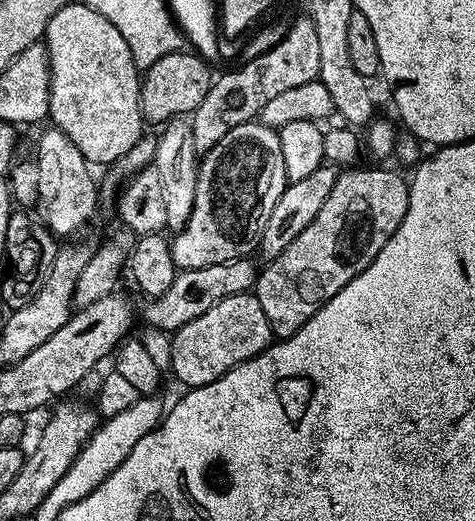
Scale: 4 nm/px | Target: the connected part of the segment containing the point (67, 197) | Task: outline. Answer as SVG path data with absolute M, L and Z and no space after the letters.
M50 130L40 137L39 144L35 147L35 215L50 228L52 234L62 237L77 230L92 215L95 209L95 183L91 180L92 168L77 149L77 145L73 145L73 141L69 141L63 131Z

